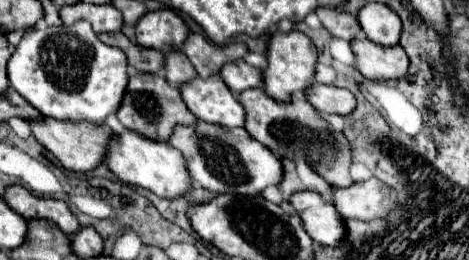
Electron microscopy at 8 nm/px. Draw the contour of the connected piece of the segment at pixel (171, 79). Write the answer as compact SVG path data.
M172 49L172 53L164 55L164 77L170 85L180 87L182 83L196 77L196 69L188 61L188 57L184 57L182 51Z

